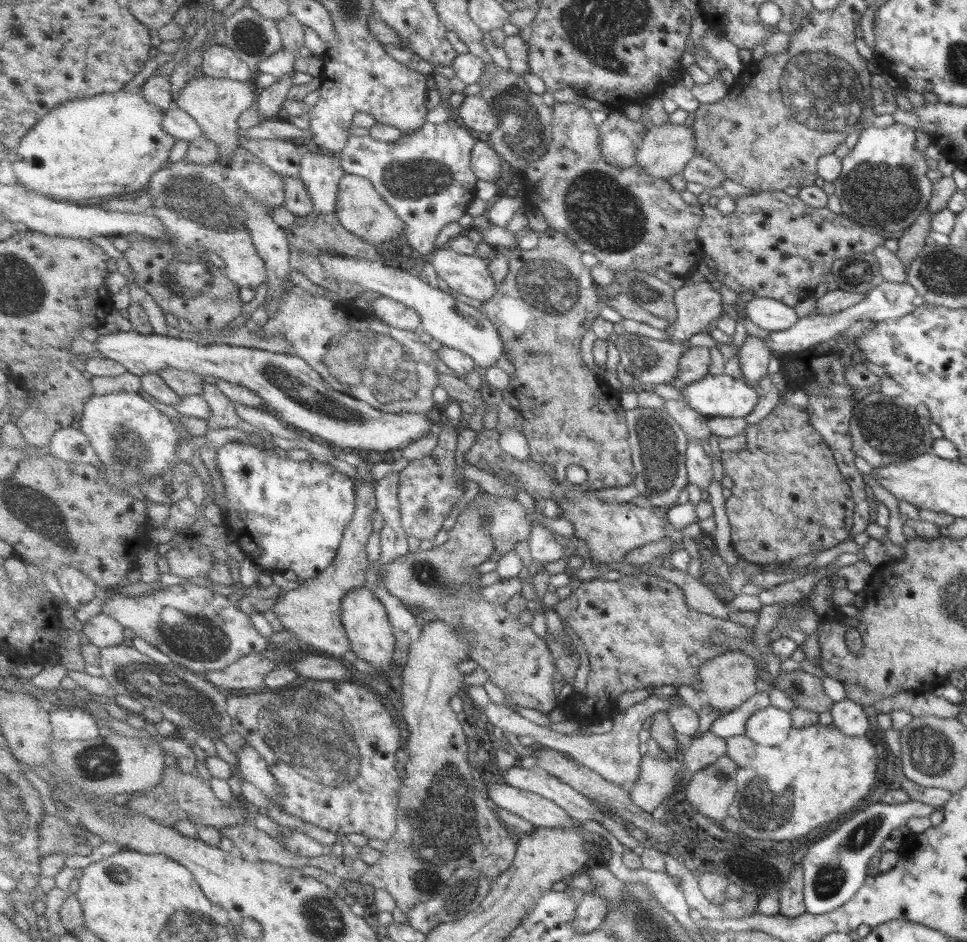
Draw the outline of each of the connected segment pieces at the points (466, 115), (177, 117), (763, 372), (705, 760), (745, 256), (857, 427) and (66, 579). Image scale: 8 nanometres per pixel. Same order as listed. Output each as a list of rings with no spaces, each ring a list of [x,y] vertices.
[[[482,95],[466,96],[464,104],[459,108],[462,124],[478,133],[487,133],[489,136],[500,129],[500,120],[492,112]]]
[[[173,106],[165,112],[165,123],[162,124],[170,136],[174,136],[177,142],[192,143],[204,135],[202,126],[196,118],[193,118],[186,110]]]
[[[748,335],[737,355],[744,374],[742,382],[755,389],[759,386],[757,383],[767,376],[768,360],[771,355],[768,347],[761,342],[763,340],[760,337]]]
[[[710,730],[696,736],[689,742],[684,753],[686,768],[693,774],[700,772],[724,756],[726,747],[725,740]]]
[[[758,191],[732,198],[736,209],[729,215],[723,215],[716,207],[703,206],[704,220],[700,235],[706,256],[710,256],[716,263],[716,279],[738,295],[752,292],[754,297],[774,299],[786,306],[794,307],[820,286],[820,282],[824,281],[823,274],[831,272],[836,259],[858,253],[871,254],[885,242],[882,236],[866,232],[863,225],[830,211],[827,206],[810,206],[802,202],[800,197],[790,196],[784,191]]]
[[[872,393],[853,406],[849,422],[851,447],[856,456],[861,456],[873,468],[888,463],[905,462],[932,452],[935,438],[929,431],[931,419],[919,416],[915,407],[907,405],[896,397]]]
[[[63,566],[57,578],[67,597],[68,605],[76,611],[80,610],[84,604],[94,602],[96,595],[101,591],[88,574],[75,566]]]

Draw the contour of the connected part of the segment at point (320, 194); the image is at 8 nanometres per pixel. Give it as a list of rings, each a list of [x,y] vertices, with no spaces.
[[[303,152],[302,177],[304,184],[314,197],[316,212],[337,212],[340,184],[346,176],[342,164],[330,154]]]

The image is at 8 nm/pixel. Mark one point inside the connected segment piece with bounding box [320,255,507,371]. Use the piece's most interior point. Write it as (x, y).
(453, 323)

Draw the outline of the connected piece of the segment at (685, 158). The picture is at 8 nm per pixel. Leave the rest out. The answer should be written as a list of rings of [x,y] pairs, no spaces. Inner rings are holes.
[[[652,125],[638,152],[638,165],[654,177],[670,179],[684,174],[697,157],[698,133],[694,127]]]

